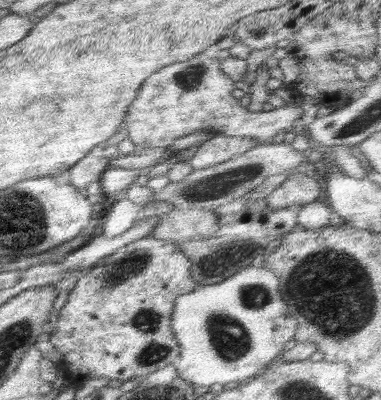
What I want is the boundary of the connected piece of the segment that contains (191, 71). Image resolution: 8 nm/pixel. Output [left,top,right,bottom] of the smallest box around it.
[123,52,301,149]

